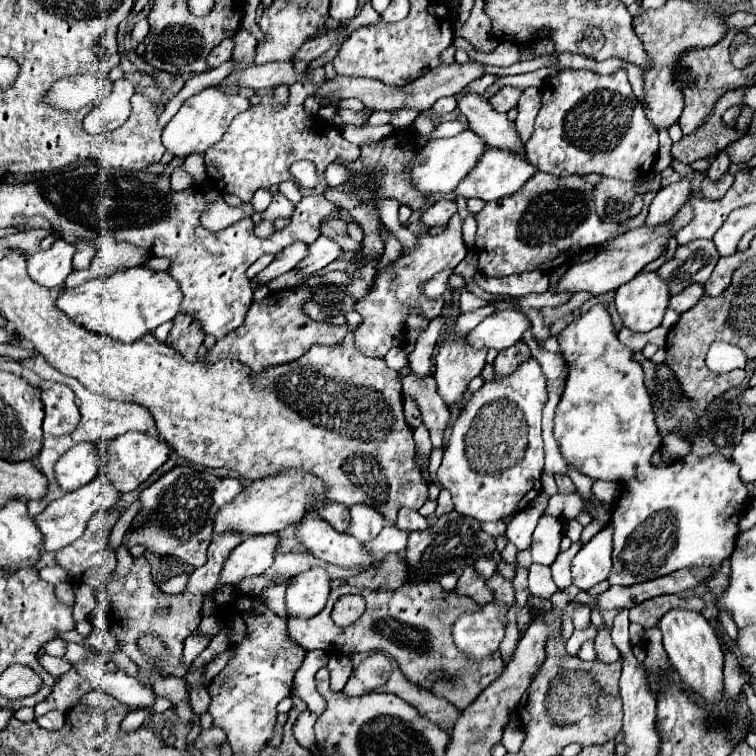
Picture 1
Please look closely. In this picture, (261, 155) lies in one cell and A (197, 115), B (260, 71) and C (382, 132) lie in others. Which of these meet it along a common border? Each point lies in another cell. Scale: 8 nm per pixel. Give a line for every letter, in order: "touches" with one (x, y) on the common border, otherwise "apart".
A: touches (226, 129)
B: touches (299, 80)
C: touches (347, 139)

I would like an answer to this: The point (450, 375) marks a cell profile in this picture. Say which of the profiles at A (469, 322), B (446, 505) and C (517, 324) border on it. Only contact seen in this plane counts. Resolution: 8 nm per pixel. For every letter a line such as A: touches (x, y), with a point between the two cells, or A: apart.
A: touches (456, 335)
B: apart
C: touches (472, 347)

